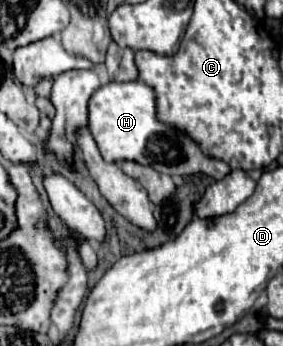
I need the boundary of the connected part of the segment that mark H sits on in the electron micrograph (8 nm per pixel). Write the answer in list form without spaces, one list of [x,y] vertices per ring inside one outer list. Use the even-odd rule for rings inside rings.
[[[140,79],[128,83],[108,83],[92,93],[88,101],[88,129],[98,143],[98,149],[106,161],[136,161],[150,165],[166,175],[210,175],[224,179],[232,169],[218,159],[206,157],[198,143],[178,135],[174,127],[168,127],[156,119],[154,91]]]

